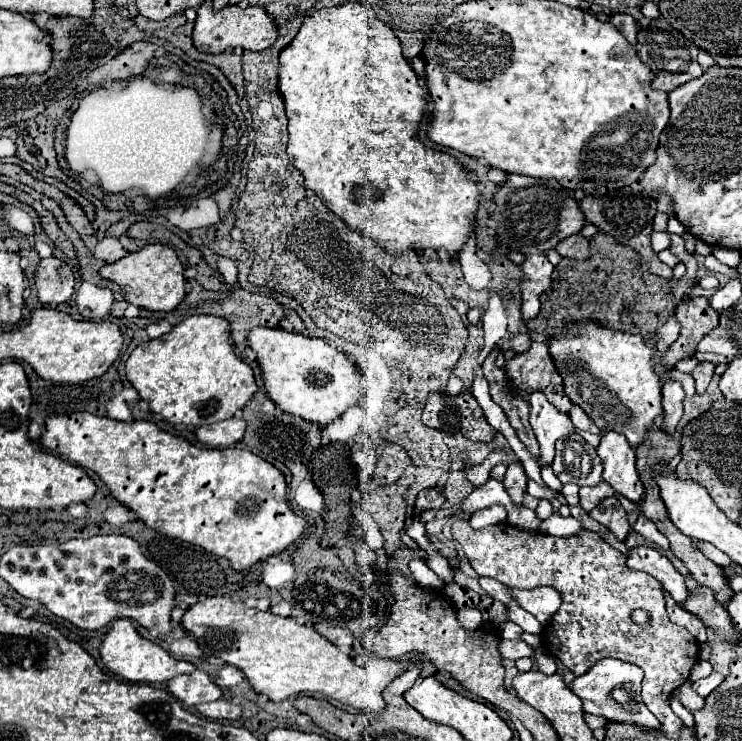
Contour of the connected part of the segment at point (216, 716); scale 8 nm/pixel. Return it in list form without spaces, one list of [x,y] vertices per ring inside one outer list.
[[[214,700],[214,702],[206,702],[206,704],[198,704],[196,710],[212,720],[236,720],[240,718],[242,708],[234,702],[228,700]]]

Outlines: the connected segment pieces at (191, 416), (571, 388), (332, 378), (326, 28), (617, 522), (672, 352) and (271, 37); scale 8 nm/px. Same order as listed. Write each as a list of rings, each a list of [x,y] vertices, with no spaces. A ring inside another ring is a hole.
[[[190,316],[168,334],[136,346],[126,360],[126,378],[138,390],[140,398],[148,402],[152,412],[162,414],[170,424],[186,426],[206,426],[232,418],[258,390],[252,368],[232,352],[228,324],[216,316]]]
[[[578,320],[572,328],[566,328],[548,340],[548,352],[564,380],[566,396],[578,404],[600,430],[620,432],[636,448],[640,440],[644,440],[644,432],[662,418],[662,386],[660,374],[656,374],[652,362],[654,348],[642,336],[616,332],[594,320]]]
[[[256,326],[248,332],[248,346],[256,352],[268,398],[292,416],[300,416],[316,426],[334,422],[344,410],[358,402],[360,372],[350,358],[338,354],[322,338],[306,338],[282,328]]]
[[[348,2],[344,6],[314,10],[310,16],[304,16],[298,34],[280,52],[280,66],[278,66],[276,72],[278,72],[278,92],[284,98],[284,108],[286,108],[286,116],[288,116],[288,160],[304,176],[304,186],[308,190],[316,192],[322,198],[322,202],[334,214],[338,214],[340,218],[344,218],[344,222],[352,230],[358,230],[364,236],[380,242],[380,246],[384,250],[392,252],[392,254],[406,252],[408,248],[412,248],[412,250],[416,250],[416,248],[420,248],[420,250],[426,250],[426,248],[432,248],[432,250],[444,248],[450,258],[458,258],[460,246],[466,242],[468,232],[474,230],[474,224],[470,222],[468,216],[474,216],[474,212],[478,208],[480,192],[476,190],[476,182],[472,182],[472,180],[466,178],[468,172],[464,168],[460,168],[460,164],[450,154],[432,150],[432,148],[424,146],[416,138],[418,124],[424,118],[426,90],[418,84],[418,76],[414,74],[414,70],[408,64],[408,60],[402,56],[400,40],[396,38],[396,34],[392,32],[392,28],[388,24],[384,24],[382,20],[378,20],[376,12],[370,6],[362,4],[362,2]]]
[[[616,496],[604,498],[602,502],[598,502],[598,506],[590,512],[590,516],[604,524],[618,540],[624,540],[626,534],[630,532],[630,522],[626,516],[626,510],[620,506],[620,502],[616,500]]]
[[[688,298],[676,308],[676,318],[682,324],[680,338],[668,348],[666,364],[674,366],[678,360],[694,356],[698,342],[716,326],[718,312],[708,306],[706,298]]]
[[[204,2],[198,8],[198,18],[194,24],[194,46],[200,52],[208,52],[208,54],[220,54],[226,48],[242,48],[242,50],[252,50],[252,52],[260,52],[270,48],[278,38],[278,28],[272,22],[272,18],[262,12],[262,8],[240,8],[240,6],[226,6],[220,12],[212,10],[210,2]]]

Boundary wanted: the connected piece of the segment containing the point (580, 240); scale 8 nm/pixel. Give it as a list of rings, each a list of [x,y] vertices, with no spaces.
[[[572,234],[568,238],[564,238],[558,246],[556,246],[558,254],[562,258],[570,258],[570,260],[588,260],[590,258],[590,248],[588,248],[588,240],[580,234]]]

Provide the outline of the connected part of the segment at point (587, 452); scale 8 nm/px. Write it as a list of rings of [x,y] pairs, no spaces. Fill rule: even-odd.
[[[578,434],[564,436],[556,442],[552,470],[562,484],[574,482],[578,486],[596,486],[602,482],[602,464],[596,448],[586,444]]]

